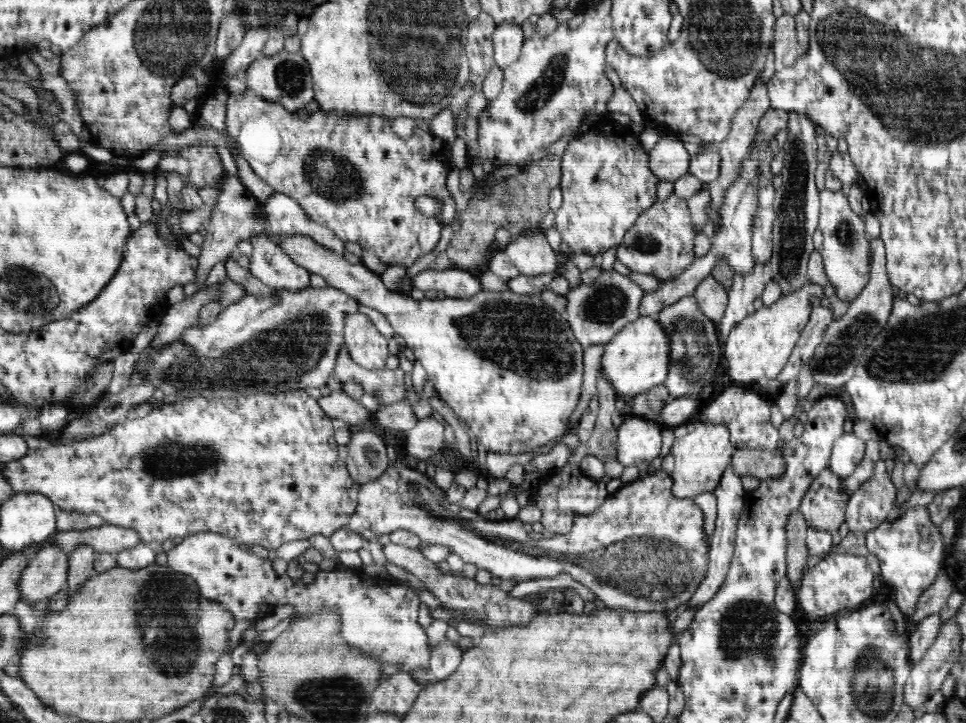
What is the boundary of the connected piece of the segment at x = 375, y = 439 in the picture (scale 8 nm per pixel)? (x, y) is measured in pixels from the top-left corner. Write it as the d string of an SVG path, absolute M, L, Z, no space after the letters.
M370 427L353 430L348 448L345 463L350 476L359 485L366 485L383 477L390 460L382 436Z

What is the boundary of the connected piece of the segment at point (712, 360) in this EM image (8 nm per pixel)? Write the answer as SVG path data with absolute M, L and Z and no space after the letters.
M693 294L662 308L655 318L664 325L664 331L670 339L670 370L664 382L665 388L673 400L684 397L698 398L699 394L718 379L720 372L726 372L723 347L718 338L716 323L700 310Z

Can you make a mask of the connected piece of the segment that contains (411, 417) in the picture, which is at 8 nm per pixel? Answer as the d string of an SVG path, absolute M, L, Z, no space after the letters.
M400 400L392 404L382 404L378 410L374 412L374 424L384 427L391 427L402 433L412 430L420 418L416 417L416 413L412 411L410 401Z

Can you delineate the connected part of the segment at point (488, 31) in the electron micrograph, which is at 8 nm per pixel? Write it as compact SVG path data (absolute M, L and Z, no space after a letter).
M482 10L466 26L465 53L469 60L469 82L478 92L483 90L484 79L495 65L492 36L496 27L494 18Z

